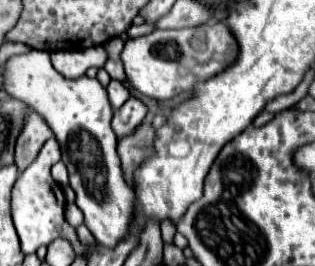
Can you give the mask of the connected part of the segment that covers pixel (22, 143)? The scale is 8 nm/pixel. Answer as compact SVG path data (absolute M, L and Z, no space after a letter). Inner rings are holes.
M32 110L26 124L24 124L24 130L16 142L16 166L20 172L24 172L24 168L28 168L30 162L34 162L42 144L48 138L52 138L52 130L42 120L42 116Z

